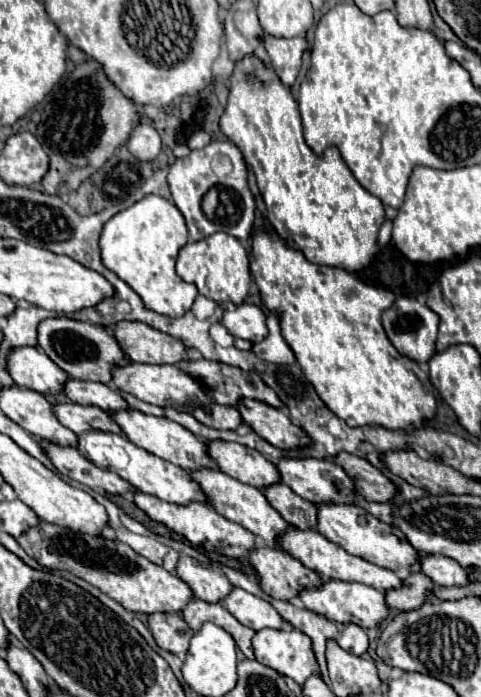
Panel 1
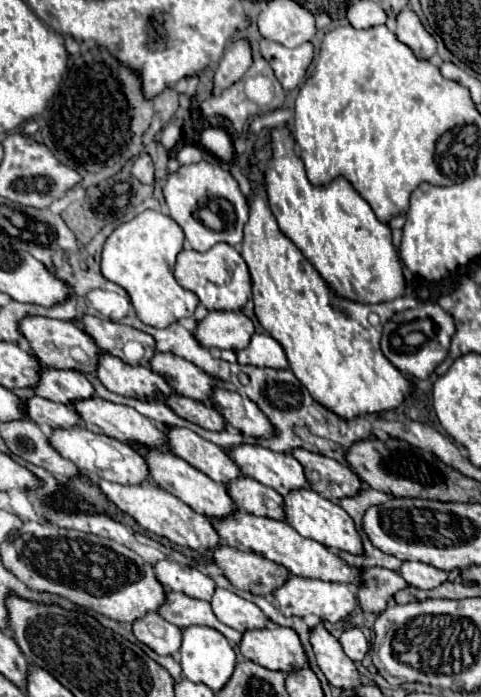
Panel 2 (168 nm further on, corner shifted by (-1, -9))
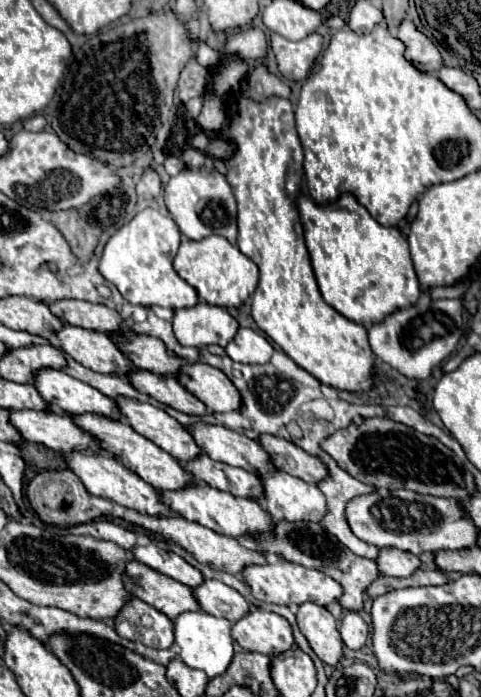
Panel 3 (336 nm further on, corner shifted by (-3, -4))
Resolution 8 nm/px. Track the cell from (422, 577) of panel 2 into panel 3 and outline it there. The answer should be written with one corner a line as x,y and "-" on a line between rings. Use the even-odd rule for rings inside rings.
395,547
379,549
375,563
377,563
379,573
389,575
389,577
407,577
419,569
419,559
415,555
395,549

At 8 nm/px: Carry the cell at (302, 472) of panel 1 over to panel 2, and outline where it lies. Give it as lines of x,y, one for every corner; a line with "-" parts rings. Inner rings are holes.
251,444
233,448
233,452
229,454
239,464
245,476
271,486
281,496
287,496
289,492
299,488
307,488
305,468
291,454
277,454
269,448

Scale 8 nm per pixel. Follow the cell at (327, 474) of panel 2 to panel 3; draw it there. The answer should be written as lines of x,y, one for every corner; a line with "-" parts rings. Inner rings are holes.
259,435
257,439
261,447
271,455
273,467
299,477
307,483
319,483
319,479
327,477
327,469
315,459
313,455
307,455
303,449
295,447
291,441
285,441
275,435

